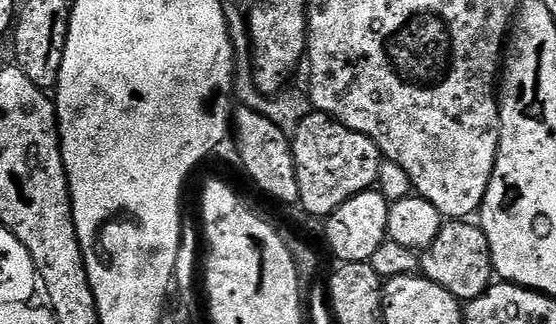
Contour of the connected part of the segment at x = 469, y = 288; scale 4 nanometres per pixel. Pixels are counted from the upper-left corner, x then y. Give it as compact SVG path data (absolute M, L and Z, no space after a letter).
M470 220L447 221L432 240L427 250L420 254L420 273L423 278L432 280L432 284L440 284L444 292L448 292L459 302L465 304L480 296L492 285L496 275L492 256L488 248L488 236L484 236L481 225Z

